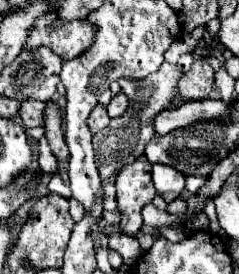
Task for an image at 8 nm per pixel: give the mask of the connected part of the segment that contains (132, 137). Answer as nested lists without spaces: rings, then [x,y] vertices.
[[[163,62],[157,72],[149,74],[149,78],[119,80],[121,92],[129,98],[129,110],[125,110],[125,114],[121,114],[121,118],[111,118],[109,126],[93,136],[95,162],[97,162],[97,168],[99,168],[99,174],[103,180],[113,176],[115,170],[119,170],[121,166],[135,162],[143,154],[145,144],[153,138],[153,118],[161,110],[167,110],[171,106],[171,102],[177,100],[179,78],[181,78],[181,70],[175,64]]]

